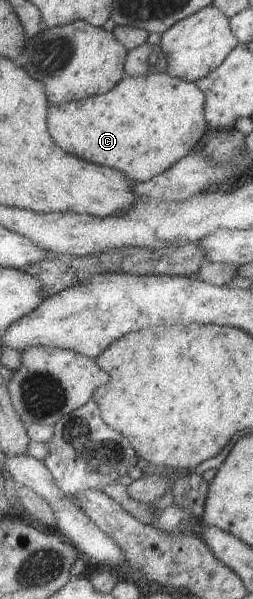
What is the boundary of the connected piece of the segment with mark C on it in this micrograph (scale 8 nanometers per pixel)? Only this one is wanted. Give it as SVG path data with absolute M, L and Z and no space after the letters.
M154 73L126 77L108 92L92 95L76 102L66 102L48 108L48 134L64 152L74 154L103 167L121 172L133 182L144 182L166 170L179 158L190 154L191 148L208 130L204 115L204 93L195 81L185 81L168 73Z

